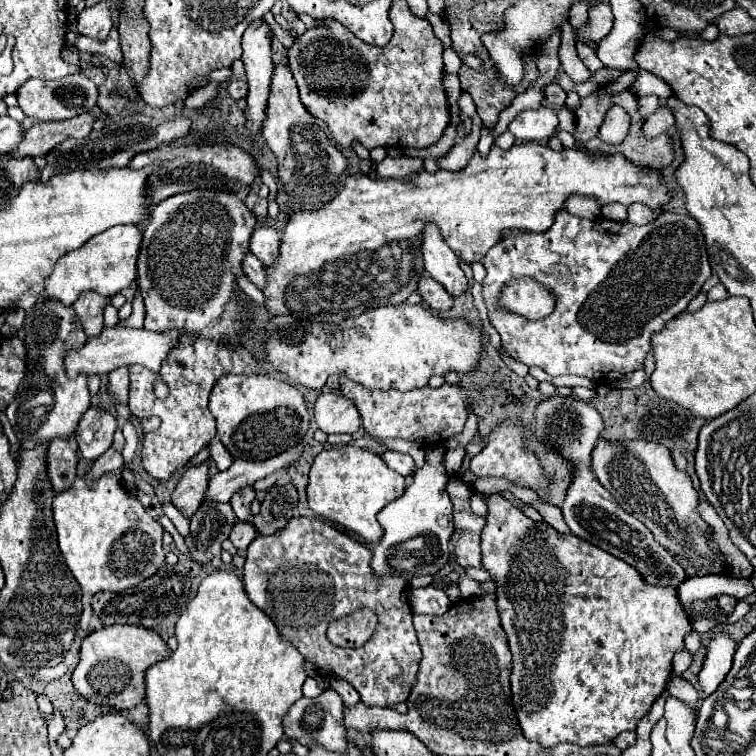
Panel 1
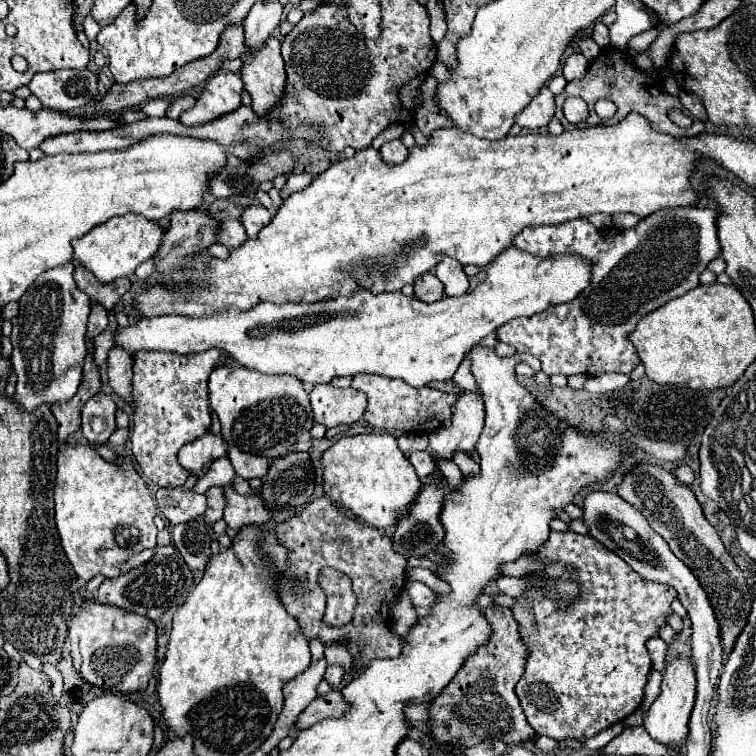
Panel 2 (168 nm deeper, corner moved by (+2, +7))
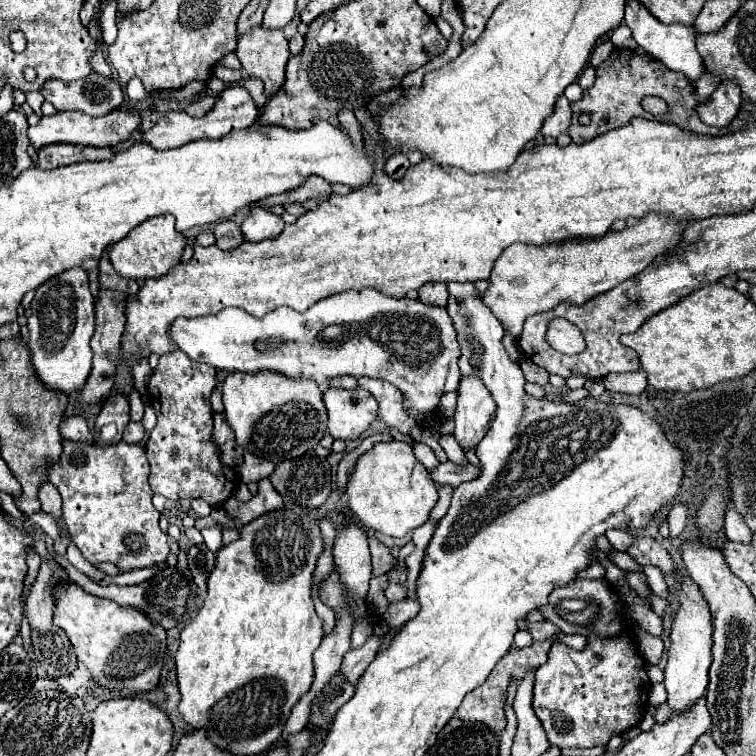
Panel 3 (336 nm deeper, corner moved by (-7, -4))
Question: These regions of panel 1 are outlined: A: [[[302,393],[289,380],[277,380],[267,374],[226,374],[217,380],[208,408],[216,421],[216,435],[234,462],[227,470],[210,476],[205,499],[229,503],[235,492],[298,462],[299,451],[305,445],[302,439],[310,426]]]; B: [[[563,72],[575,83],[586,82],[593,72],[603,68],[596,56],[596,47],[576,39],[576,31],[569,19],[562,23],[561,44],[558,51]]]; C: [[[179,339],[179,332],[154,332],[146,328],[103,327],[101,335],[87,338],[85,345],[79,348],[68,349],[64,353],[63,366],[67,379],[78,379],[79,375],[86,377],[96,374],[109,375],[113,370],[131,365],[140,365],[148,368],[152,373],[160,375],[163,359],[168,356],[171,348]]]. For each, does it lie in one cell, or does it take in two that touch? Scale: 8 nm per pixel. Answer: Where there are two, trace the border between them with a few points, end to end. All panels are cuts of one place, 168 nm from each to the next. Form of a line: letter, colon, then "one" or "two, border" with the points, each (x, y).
A: two, border (302, 441), (298, 440), (290, 447), (267, 459), (234, 459)
B: two, border (576, 39), (575, 47), (578, 57), (592, 72)
C: one

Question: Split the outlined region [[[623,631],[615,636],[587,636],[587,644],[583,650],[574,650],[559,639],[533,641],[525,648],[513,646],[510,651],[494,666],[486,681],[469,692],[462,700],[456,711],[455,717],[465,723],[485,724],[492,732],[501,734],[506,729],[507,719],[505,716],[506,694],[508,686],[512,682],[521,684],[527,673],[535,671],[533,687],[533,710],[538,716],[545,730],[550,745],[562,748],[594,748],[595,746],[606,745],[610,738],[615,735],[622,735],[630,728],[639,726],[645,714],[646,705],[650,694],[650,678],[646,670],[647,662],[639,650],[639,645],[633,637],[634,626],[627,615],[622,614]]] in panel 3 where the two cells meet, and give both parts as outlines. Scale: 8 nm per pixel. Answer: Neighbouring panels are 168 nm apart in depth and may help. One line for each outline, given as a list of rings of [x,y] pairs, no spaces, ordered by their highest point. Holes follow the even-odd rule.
[[[622,614],[623,631],[615,636],[587,636],[583,650],[574,650],[552,637],[548,661],[535,670],[533,710],[550,745],[562,748],[594,748],[610,738],[639,726],[650,694],[647,662],[633,637],[634,626]]]
[[[551,639],[543,640],[543,642],[533,641],[532,644],[525,648],[517,648],[513,646],[510,651],[494,666],[486,681],[469,692],[465,699],[462,700],[460,707],[456,711],[455,717],[465,723],[481,723],[485,724],[492,732],[501,734],[506,729],[507,719],[505,716],[506,694],[508,694],[508,686],[512,682],[521,684],[523,677],[527,673],[531,673],[539,666],[548,661],[548,651],[550,651]]]

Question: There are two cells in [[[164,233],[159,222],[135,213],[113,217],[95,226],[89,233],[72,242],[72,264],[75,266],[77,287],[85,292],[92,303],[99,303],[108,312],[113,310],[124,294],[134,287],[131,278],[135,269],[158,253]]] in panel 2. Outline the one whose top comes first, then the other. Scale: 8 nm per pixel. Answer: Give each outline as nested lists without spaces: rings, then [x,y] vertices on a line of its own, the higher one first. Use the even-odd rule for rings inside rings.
[[[127,213],[113,217],[95,226],[80,239],[73,240],[72,264],[85,267],[103,283],[124,277],[133,278],[135,269],[158,253],[164,233],[159,222],[150,221],[143,215]]]
[[[81,265],[75,266],[74,278],[77,287],[85,292],[92,303],[99,303],[108,312],[113,310],[124,294],[134,287],[134,284],[131,284],[131,282],[134,283],[133,279],[128,277],[103,283],[95,277],[93,272]]]

